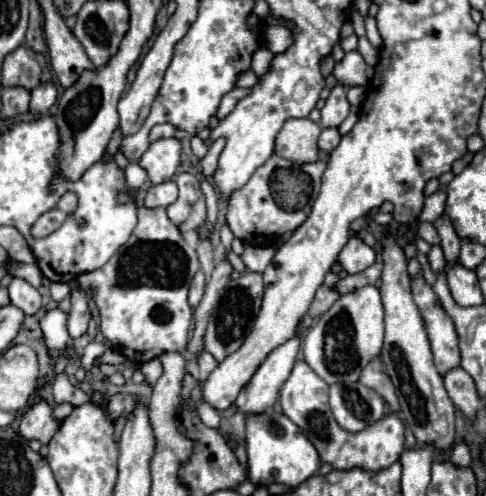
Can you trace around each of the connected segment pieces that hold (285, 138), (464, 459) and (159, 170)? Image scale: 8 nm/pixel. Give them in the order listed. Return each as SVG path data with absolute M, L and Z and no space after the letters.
M290 118L284 122L282 130L278 132L276 138L276 154L292 160L296 164L306 164L306 162L316 162L318 160L318 136L320 136L320 126L308 118Z
M454 444L450 460L452 460L458 468L468 468L468 464L470 464L470 450L468 450L468 446L466 446L466 444Z
M176 138L152 142L150 148L140 158L140 166L148 172L148 180L152 184L172 180L178 164L180 164L180 142Z

